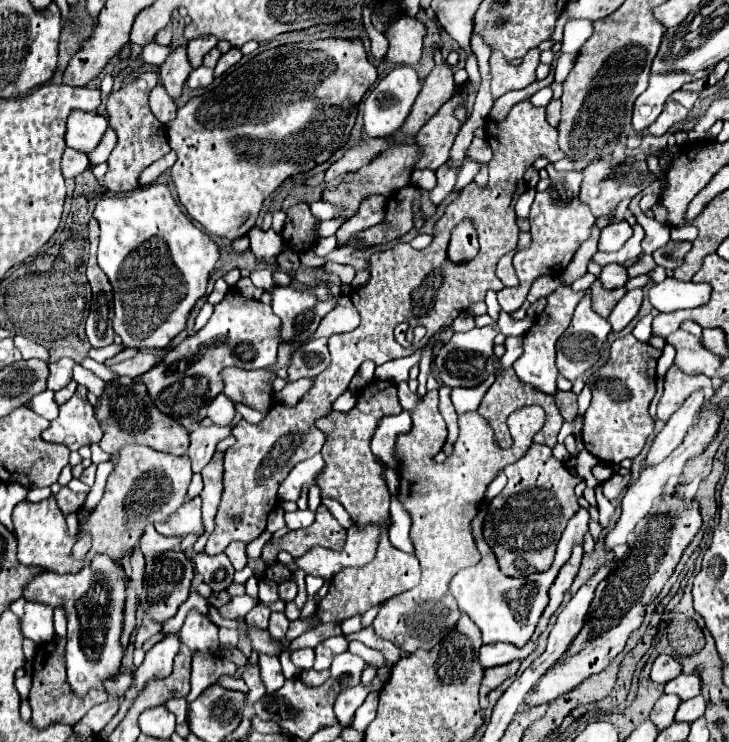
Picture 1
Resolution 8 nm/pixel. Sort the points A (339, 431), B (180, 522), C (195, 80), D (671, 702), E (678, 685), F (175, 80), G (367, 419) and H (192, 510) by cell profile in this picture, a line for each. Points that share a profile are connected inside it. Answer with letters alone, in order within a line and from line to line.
A G
B H
C
D
E
F

